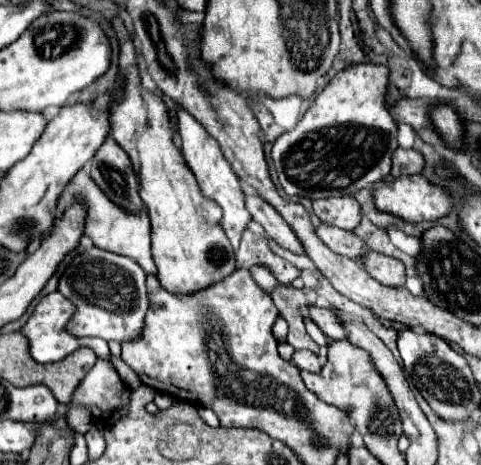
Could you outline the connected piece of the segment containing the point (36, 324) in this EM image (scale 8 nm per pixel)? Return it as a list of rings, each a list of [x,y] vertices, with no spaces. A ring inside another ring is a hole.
[[[53,291],[39,299],[33,315],[27,319],[27,323],[21,327],[21,333],[29,339],[29,353],[37,363],[55,363],[65,359],[71,351],[79,347],[91,347],[99,357],[109,357],[109,347],[105,339],[77,339],[65,331],[65,323],[69,317],[73,317],[75,307],[69,299],[65,299],[59,291]]]

